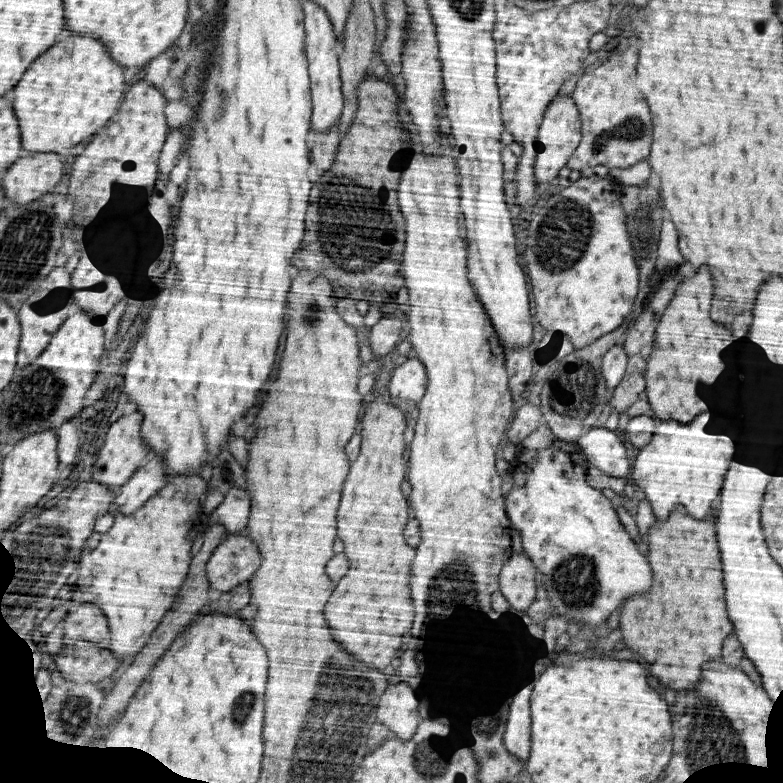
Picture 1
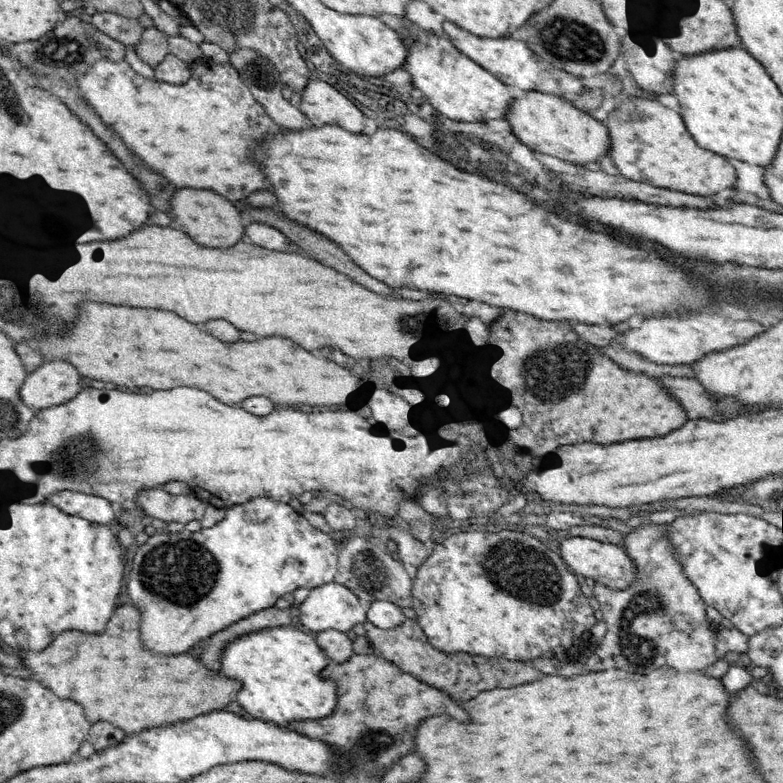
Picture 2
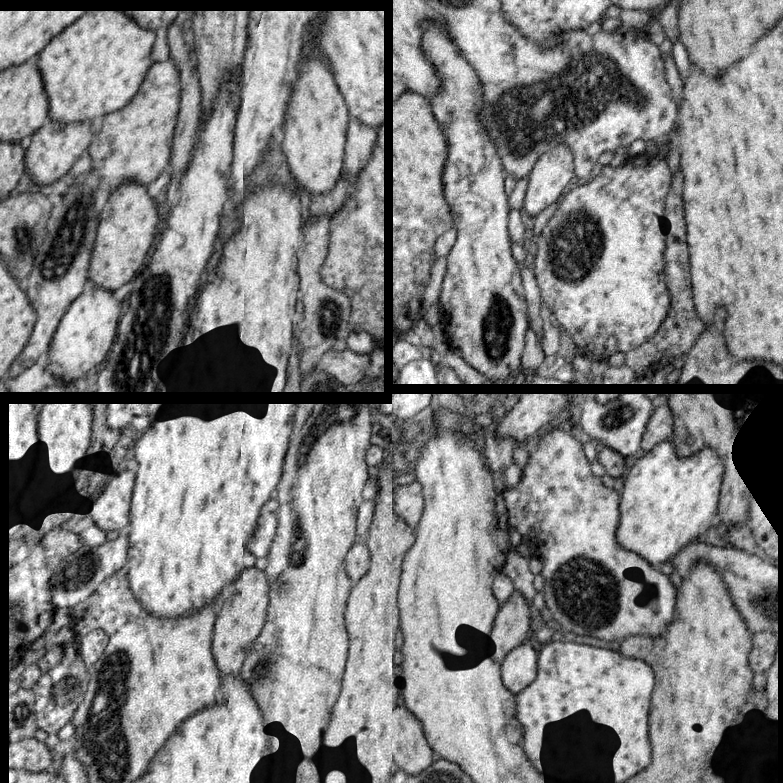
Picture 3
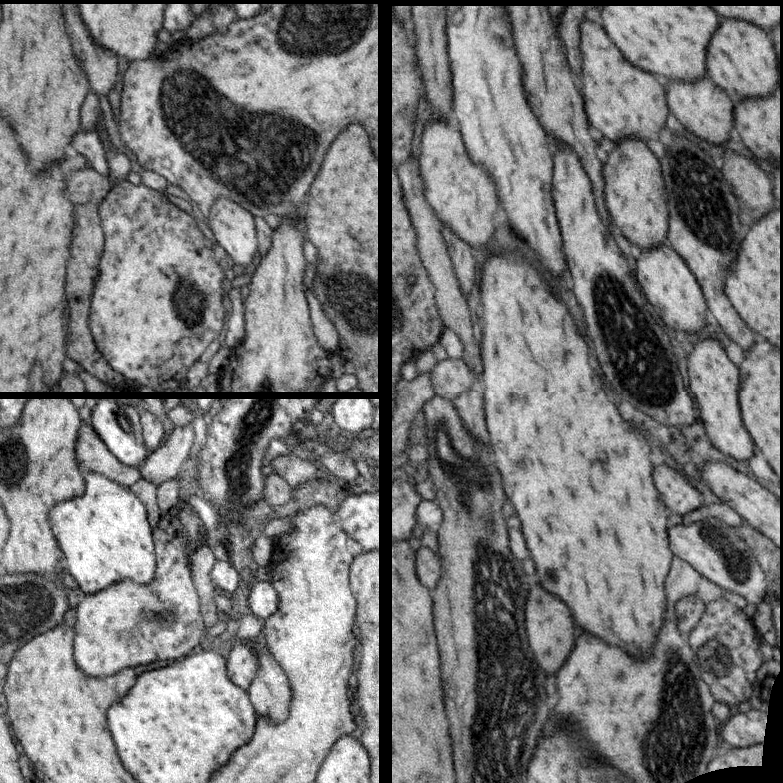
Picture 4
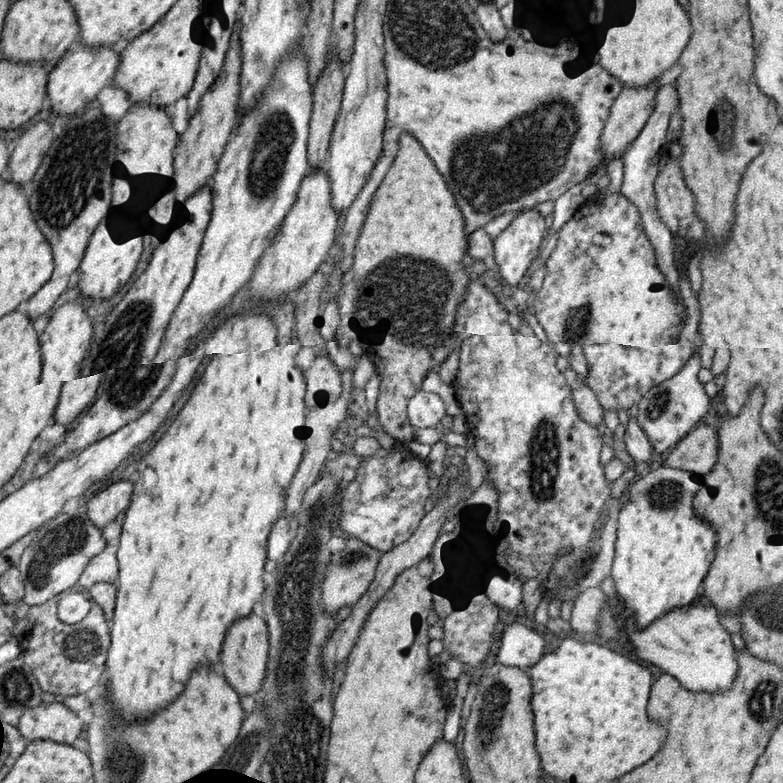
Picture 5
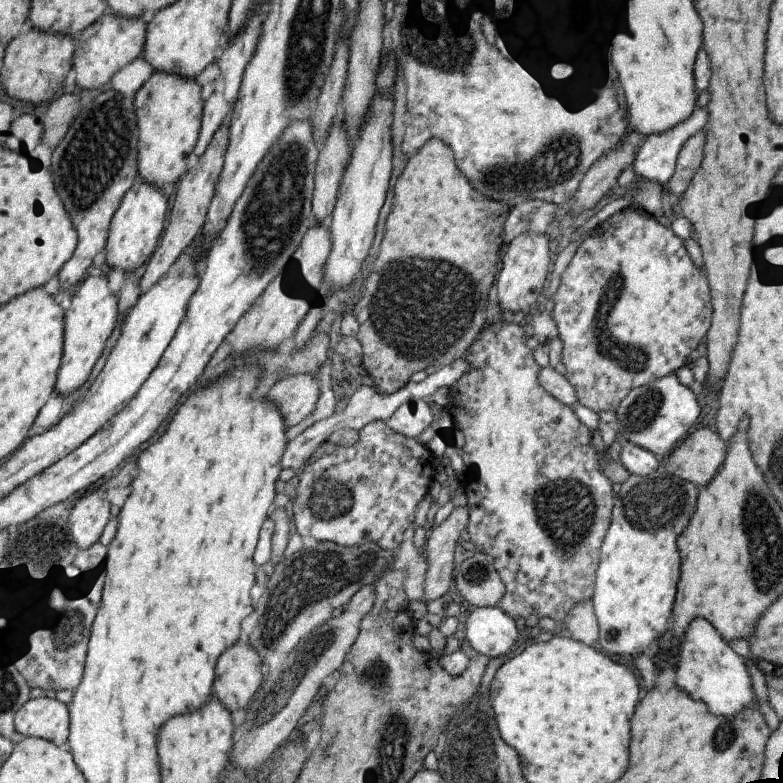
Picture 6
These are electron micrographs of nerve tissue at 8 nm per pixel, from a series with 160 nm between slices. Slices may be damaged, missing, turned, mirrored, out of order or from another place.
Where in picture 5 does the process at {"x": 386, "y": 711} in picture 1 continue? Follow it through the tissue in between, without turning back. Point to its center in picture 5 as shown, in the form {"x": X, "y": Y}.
{"x": 439, "y": 781}

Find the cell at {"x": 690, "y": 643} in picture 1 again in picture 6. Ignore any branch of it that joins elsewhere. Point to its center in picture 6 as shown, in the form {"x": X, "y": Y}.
{"x": 687, "y": 768}

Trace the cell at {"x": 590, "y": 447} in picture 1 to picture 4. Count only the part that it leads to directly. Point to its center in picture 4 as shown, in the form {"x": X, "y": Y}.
{"x": 121, "y": 429}

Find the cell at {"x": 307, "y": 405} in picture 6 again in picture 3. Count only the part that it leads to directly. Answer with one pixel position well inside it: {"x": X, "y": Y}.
{"x": 346, "y": 367}

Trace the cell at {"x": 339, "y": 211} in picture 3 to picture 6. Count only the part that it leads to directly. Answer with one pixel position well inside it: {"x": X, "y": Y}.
{"x": 424, "y": 302}

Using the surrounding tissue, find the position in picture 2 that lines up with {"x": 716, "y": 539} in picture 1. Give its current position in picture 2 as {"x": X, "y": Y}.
{"x": 226, "y": 707}

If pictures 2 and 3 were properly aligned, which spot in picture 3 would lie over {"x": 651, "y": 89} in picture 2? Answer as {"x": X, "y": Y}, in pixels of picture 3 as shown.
{"x": 66, "y": 172}

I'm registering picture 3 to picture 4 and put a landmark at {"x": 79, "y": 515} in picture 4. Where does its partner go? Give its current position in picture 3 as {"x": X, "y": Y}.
{"x": 686, "y": 498}

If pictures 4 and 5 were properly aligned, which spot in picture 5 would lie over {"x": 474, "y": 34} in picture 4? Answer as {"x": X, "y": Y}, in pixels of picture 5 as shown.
{"x": 293, "y": 29}

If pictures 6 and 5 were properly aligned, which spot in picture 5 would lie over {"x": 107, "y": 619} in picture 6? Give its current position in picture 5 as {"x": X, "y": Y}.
{"x": 119, "y": 618}

